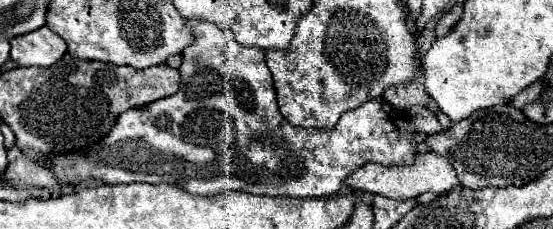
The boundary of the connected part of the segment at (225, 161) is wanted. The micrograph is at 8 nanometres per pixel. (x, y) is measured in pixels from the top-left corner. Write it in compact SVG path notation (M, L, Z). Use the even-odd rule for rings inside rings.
M186 19L186 27L192 29L194 41L182 51L182 65L180 65L180 91L172 97L164 97L160 101L148 103L144 107L132 107L124 113L120 113L120 117L116 119L118 123L112 125L112 131L100 139L100 143L94 143L92 147L78 151L78 153L54 153L54 163L44 163L44 167L52 167L52 171L56 171L56 175L60 175L60 179L72 179L72 183L80 183L84 185L86 181L100 181L106 185L118 185L118 183L172 183L182 187L188 193L194 195L214 195L214 193L226 193L226 191L244 191L244 193L252 193L252 195L270 195L270 197L278 197L278 195L288 195L288 197L332 197L332 195L340 195L342 185L346 187L346 179L348 173L352 175L356 169L360 169L366 163L380 163L380 165L408 165L414 163L416 159L416 135L418 129L410 123L408 113L398 111L396 119L394 119L394 107L388 105L382 97L380 99L370 99L368 103L360 105L354 111L348 111L340 117L340 121L336 123L336 127L332 129L306 129L306 127L296 127L292 123L288 123L286 119L280 117L278 113L278 105L276 105L276 91L274 91L274 83L272 83L272 75L270 69L266 67L266 51L260 47L244 47L240 43L234 41L234 37L226 31L220 31L214 23L208 21L190 21Z

